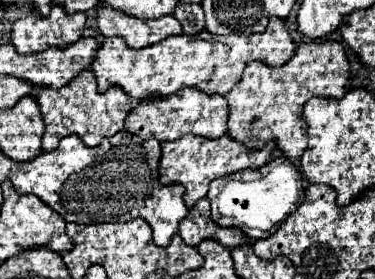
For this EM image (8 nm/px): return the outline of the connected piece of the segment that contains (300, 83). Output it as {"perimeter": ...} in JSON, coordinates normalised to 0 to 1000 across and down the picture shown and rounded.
{"perimeter":[[[827,143],[827,151],[805,151],[789,186],[784,208],[773,208],[763,229],[741,237],[741,244],[709,244],[699,222],[667,222],[651,244],[645,287],[603,337],[608,358],[608,473],[624,502],[645,509],[656,530],[699,530],[709,509],[736,502],[741,530],[757,538],[763,559],[773,566],[800,566],[811,530],[821,523],[821,452],[816,430],[805,416],[805,380],[816,358],[837,351],[837,344],[864,344],[864,351],[912,351],[917,344],[917,315],[933,272],[933,229],[928,229],[928,201],[917,186],[917,165],[896,143]]]}

